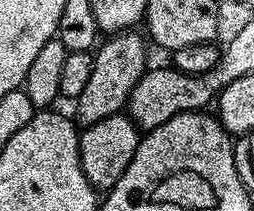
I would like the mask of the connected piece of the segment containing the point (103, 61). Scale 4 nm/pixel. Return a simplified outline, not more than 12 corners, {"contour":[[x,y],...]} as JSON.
{"contour":[[138,31],[107,36],[73,102],[79,126],[127,108],[148,68]]}

